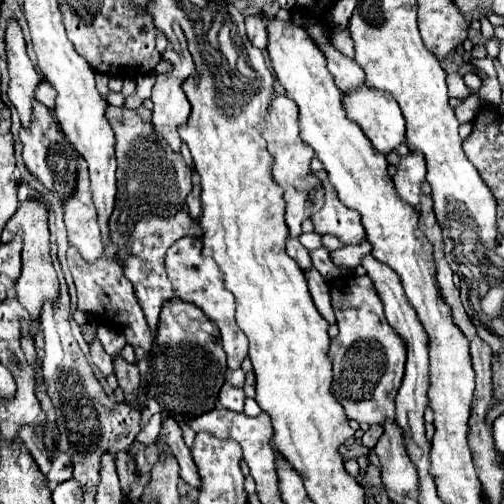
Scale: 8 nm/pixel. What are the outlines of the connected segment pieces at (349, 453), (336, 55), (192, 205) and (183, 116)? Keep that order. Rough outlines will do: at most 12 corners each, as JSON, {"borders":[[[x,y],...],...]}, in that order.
{"borders":[[[362,444],[341,445],[344,461],[367,456],[371,450]],[[319,26],[311,36],[327,58],[335,84],[351,94],[365,86],[365,72],[355,60],[335,52]],[[197,178],[187,196],[189,214],[201,216],[201,188]],[[181,28],[181,54],[163,52],[173,70],[157,76],[151,100],[153,128],[181,152],[177,130],[191,104],[181,82],[195,74]]]}

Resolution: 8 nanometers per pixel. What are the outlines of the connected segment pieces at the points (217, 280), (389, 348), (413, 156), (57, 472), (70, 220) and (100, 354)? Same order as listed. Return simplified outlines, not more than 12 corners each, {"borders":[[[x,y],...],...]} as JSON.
{"borders":[[[185,236],[167,250],[177,298],[219,326],[229,370],[247,356],[235,298],[203,242]],[[367,276],[329,282],[333,396],[395,418],[405,344]],[[421,152],[401,158],[393,176],[399,196],[419,204],[427,174]],[[69,456],[53,458],[47,480],[51,486],[71,478]],[[79,158],[77,194],[67,202],[69,244],[87,262],[105,250],[87,162]],[[95,336],[89,344],[91,360],[101,374],[113,372],[113,358]]]}

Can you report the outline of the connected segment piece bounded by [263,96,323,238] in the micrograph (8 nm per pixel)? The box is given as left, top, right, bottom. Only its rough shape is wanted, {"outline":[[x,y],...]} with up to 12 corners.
{"outline":[[273,98],[263,138],[283,188],[289,236],[323,206],[315,154],[299,136],[299,110]]}

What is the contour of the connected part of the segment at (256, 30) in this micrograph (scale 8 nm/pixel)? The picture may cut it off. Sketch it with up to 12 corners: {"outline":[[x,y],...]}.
{"outline":[[261,14],[245,16],[247,36],[257,48],[267,46]]}

